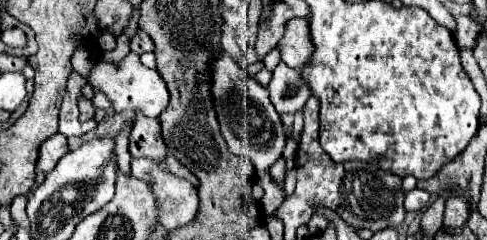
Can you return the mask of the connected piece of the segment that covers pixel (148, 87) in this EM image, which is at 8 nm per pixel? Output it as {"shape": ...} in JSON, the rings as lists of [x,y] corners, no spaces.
{"shape":[[[129,52],[117,64],[99,58],[89,72],[89,86],[93,90],[103,92],[109,98],[111,108],[115,112],[131,112],[131,114],[143,112],[145,116],[157,118],[167,108],[167,102],[169,102],[169,92],[167,92],[163,78],[159,76],[159,72],[143,66],[139,60],[139,54],[135,54],[135,52]]]}

